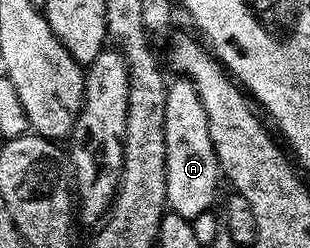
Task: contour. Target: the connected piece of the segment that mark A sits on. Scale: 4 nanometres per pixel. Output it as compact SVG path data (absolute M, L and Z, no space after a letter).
M185 78L171 79L166 85L164 142L166 143L166 202L169 211L180 214L192 222L200 214L211 211L215 207L214 199L218 196L220 169L216 150L212 146L212 134L208 134L208 114L204 114L204 102L200 102L200 94L194 83Z

